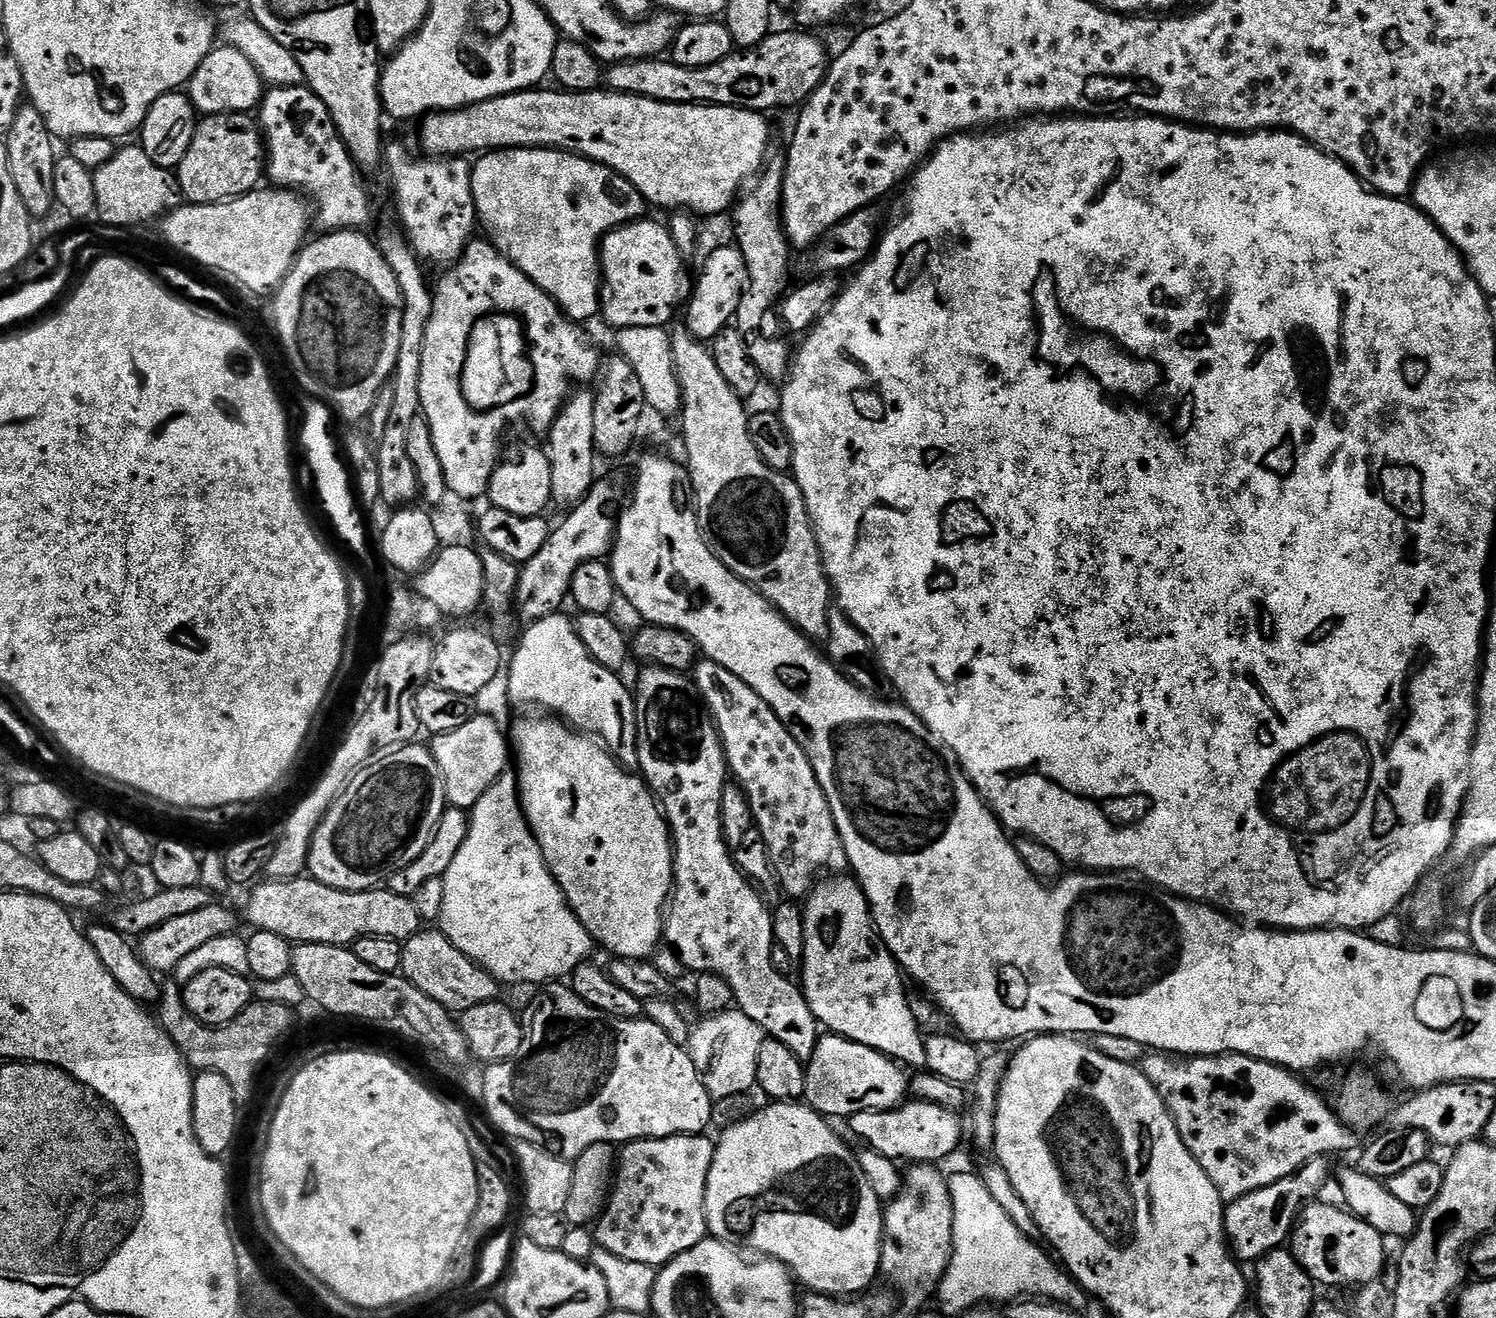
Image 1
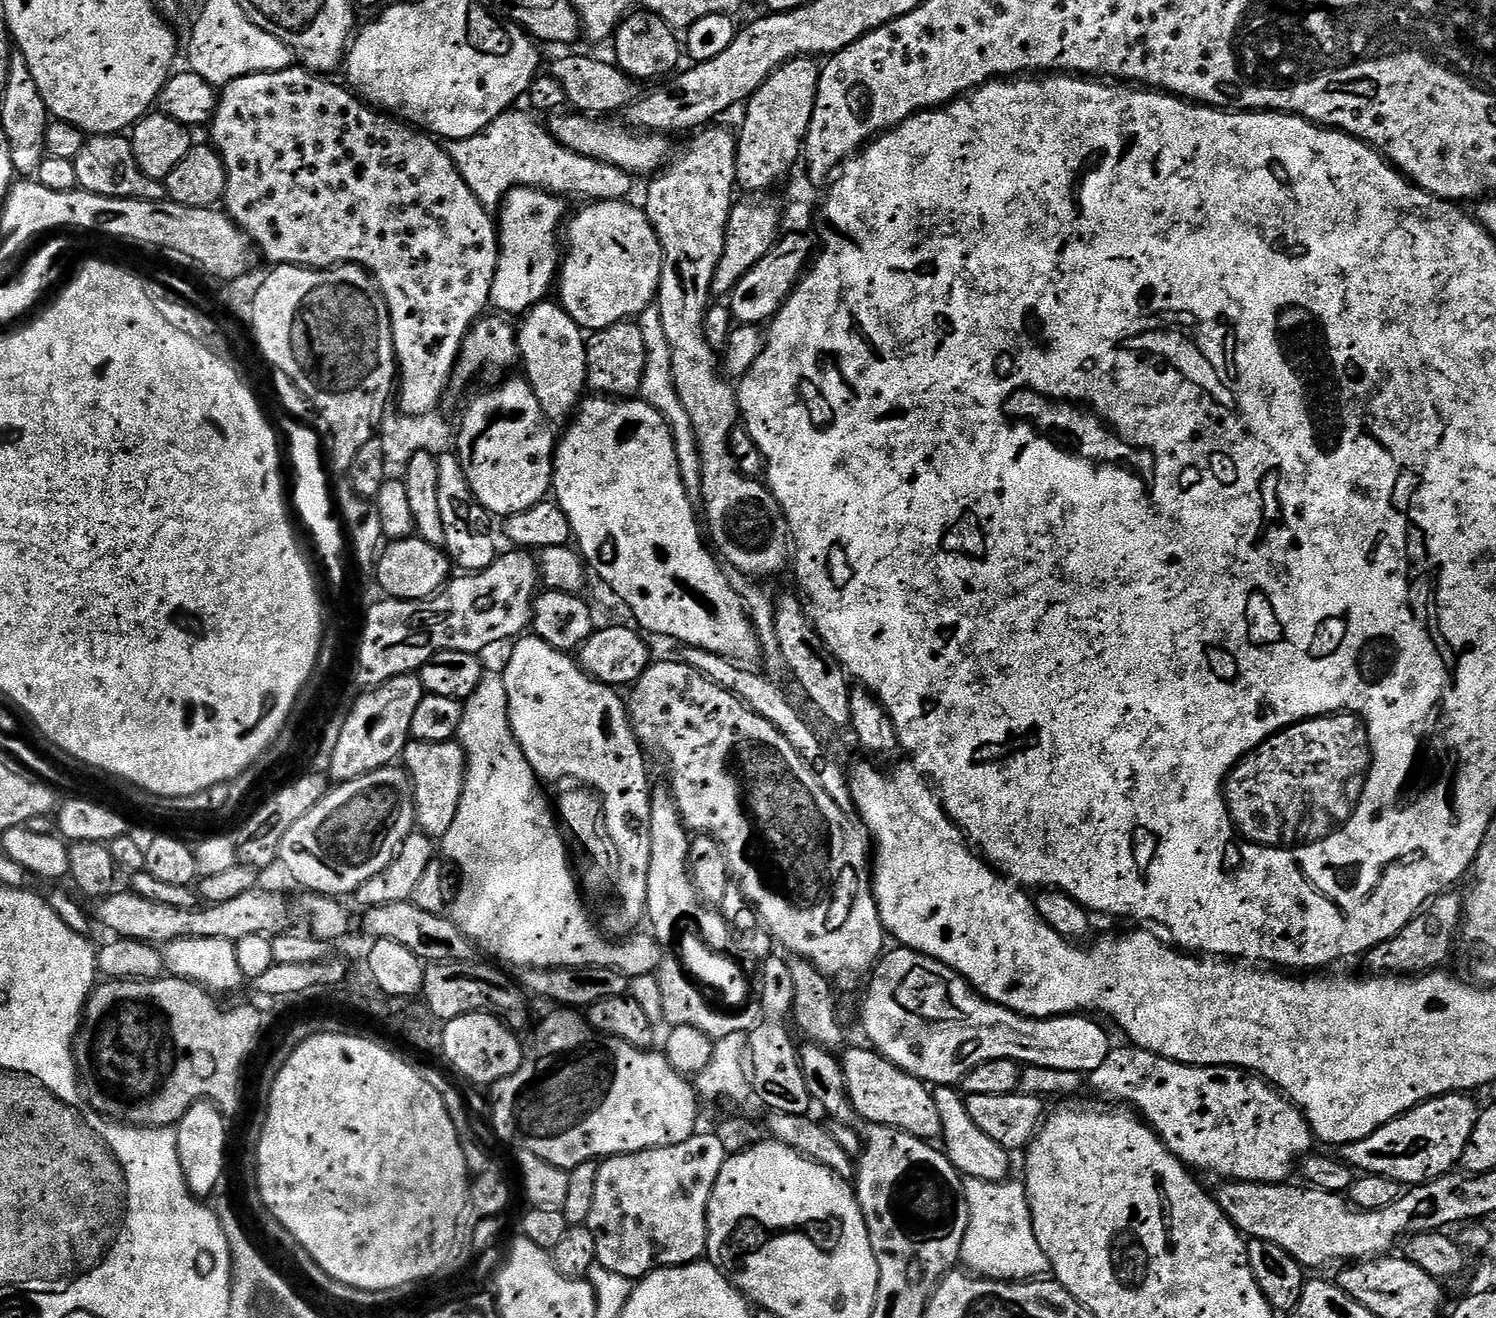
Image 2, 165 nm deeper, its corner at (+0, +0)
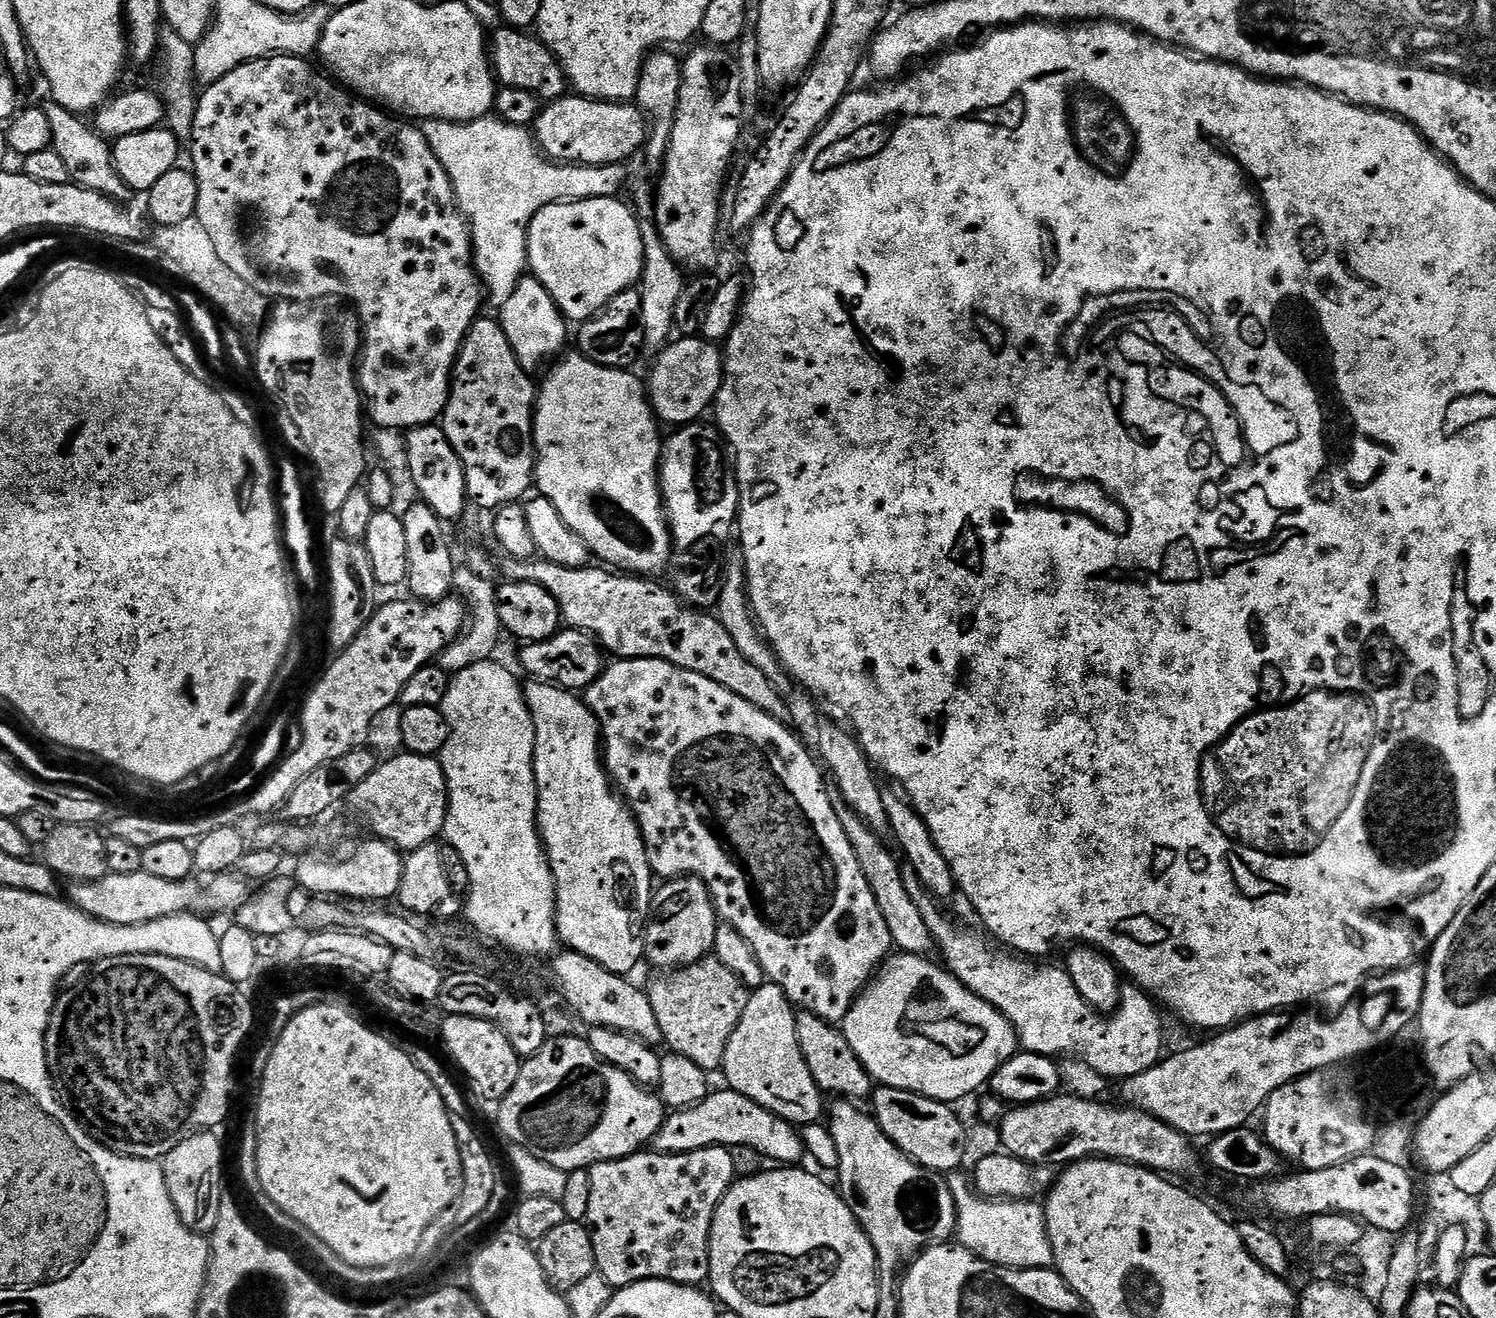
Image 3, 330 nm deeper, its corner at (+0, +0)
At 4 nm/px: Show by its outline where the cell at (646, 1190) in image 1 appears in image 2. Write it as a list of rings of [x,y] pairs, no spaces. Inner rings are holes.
[[[697,1134],[674,1146],[607,1157],[598,1167],[594,1207],[586,1225],[590,1234],[594,1234],[598,1249],[596,1262],[633,1282],[643,1280],[660,1268],[697,1263],[708,1250],[708,1203],[714,1182],[718,1182],[718,1174],[722,1174],[725,1159],[722,1142],[718,1142],[714,1134]]]

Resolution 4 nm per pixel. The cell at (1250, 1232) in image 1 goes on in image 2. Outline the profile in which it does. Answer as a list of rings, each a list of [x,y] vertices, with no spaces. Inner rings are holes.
[[[1468,1094],[1433,1096],[1417,1108],[1402,1113],[1386,1122],[1374,1134],[1353,1144],[1338,1148],[1339,1159],[1357,1173],[1369,1176],[1385,1176],[1397,1180],[1402,1186],[1425,1184],[1439,1176],[1445,1176],[1459,1165],[1466,1150],[1466,1142],[1472,1140],[1478,1107]]]

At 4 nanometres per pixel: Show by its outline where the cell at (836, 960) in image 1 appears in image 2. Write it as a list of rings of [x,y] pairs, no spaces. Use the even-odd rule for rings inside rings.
[[[940,1086],[932,1093],[934,1106],[938,1106],[940,1136],[942,1141],[944,1140],[942,1148],[948,1160],[955,1166],[956,1171],[965,1177],[974,1180],[1007,1181],[1010,1153],[1002,1146],[998,1146],[998,1142],[994,1142],[994,1138],[989,1138],[987,1134],[982,1134],[982,1130],[978,1130],[974,1118],[970,1118],[968,1113],[965,1097],[956,1091],[957,1089],[952,1086]]]

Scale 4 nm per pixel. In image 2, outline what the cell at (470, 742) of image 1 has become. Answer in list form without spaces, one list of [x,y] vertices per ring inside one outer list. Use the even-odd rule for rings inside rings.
[[[409,739],[404,747],[402,764],[412,778],[419,831],[433,838],[443,838],[446,830],[454,826],[454,814],[458,814],[458,802],[464,789],[464,776],[468,773],[464,748],[456,740],[422,742]]]

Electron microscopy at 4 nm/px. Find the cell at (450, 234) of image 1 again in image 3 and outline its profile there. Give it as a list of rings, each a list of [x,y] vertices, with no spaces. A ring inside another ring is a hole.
[[[270,56],[266,60],[255,60],[238,66],[238,70],[230,70],[226,78],[207,85],[199,93],[190,141],[190,168],[198,182],[195,216],[202,222],[218,258],[253,291],[300,306],[337,296],[340,299],[337,301],[347,302],[355,309],[362,321],[362,351],[358,361],[360,394],[366,405],[367,419],[371,423],[373,420],[377,429],[411,430],[436,424],[443,417],[448,395],[452,393],[452,370],[460,356],[460,348],[472,323],[481,315],[480,303],[483,305],[486,300],[480,275],[472,263],[472,229],[460,213],[454,186],[442,162],[438,162],[434,150],[430,150],[430,142],[426,142],[423,131],[415,123],[397,118],[349,92],[335,79],[319,76],[308,63],[303,56]]]

